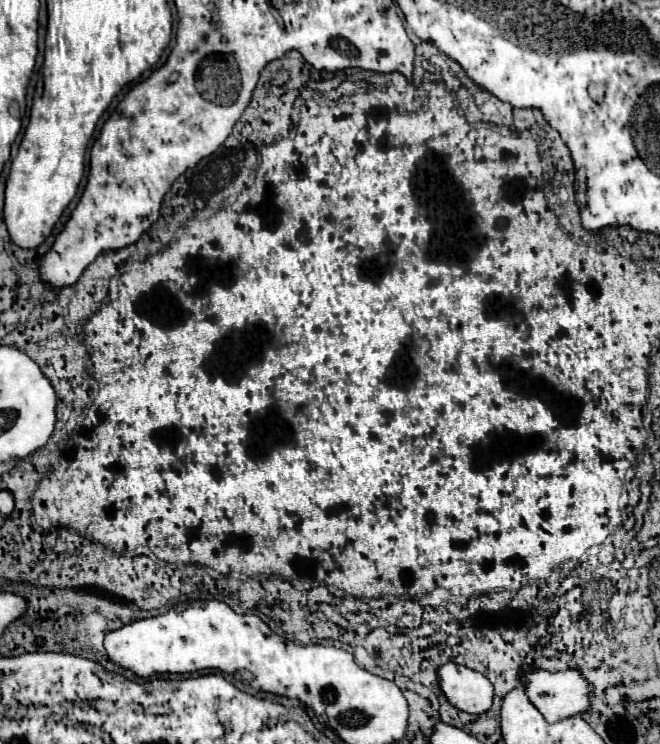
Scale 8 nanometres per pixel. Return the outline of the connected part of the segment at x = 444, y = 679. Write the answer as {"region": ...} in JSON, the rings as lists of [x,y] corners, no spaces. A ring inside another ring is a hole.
{"region":[[[447,663],[439,669],[441,691],[451,705],[465,713],[485,713],[493,703],[493,683],[479,671]]]}

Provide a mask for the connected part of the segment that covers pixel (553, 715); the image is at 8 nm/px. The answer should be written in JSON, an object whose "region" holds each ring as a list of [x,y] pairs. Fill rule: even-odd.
{"region":[[[525,667],[523,679],[525,679],[525,691],[527,691],[531,703],[535,703],[535,707],[545,715],[545,719],[549,723],[555,723],[555,721],[561,721],[561,719],[567,719],[573,715],[581,715],[591,707],[589,699],[593,693],[593,685],[583,677],[583,673],[579,669],[549,673],[549,671]]]}

